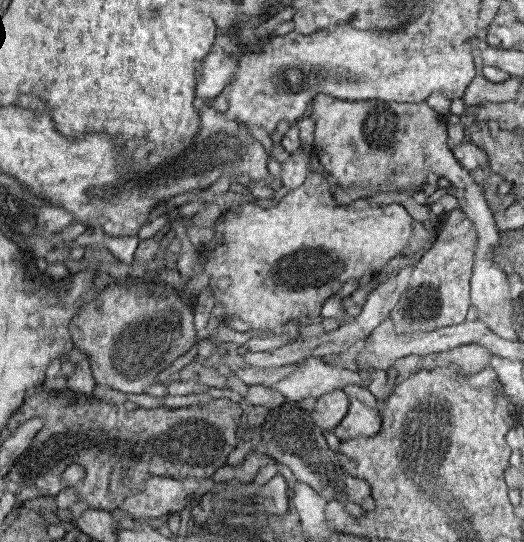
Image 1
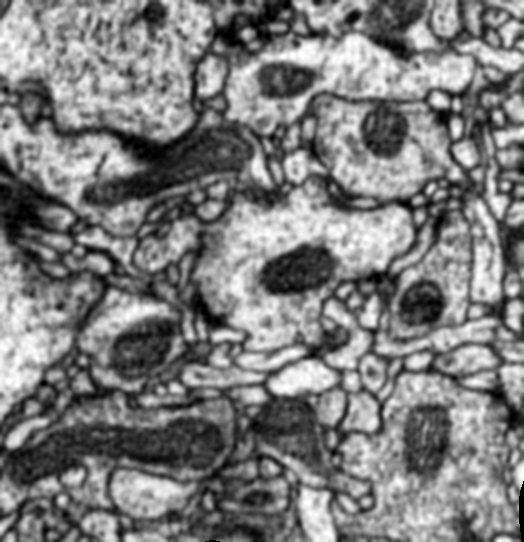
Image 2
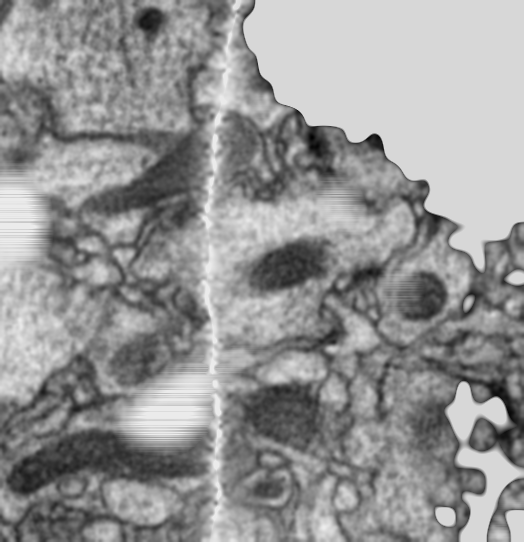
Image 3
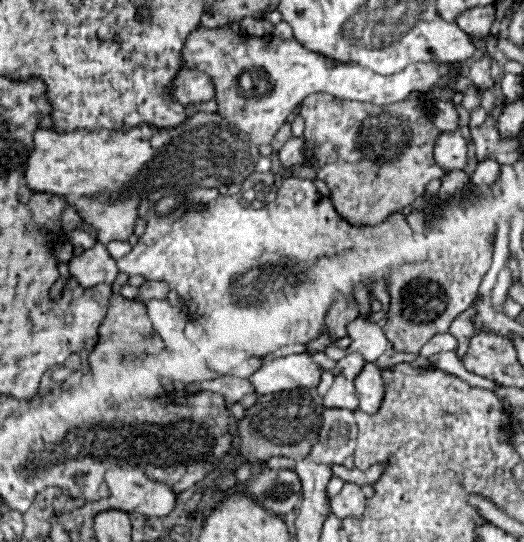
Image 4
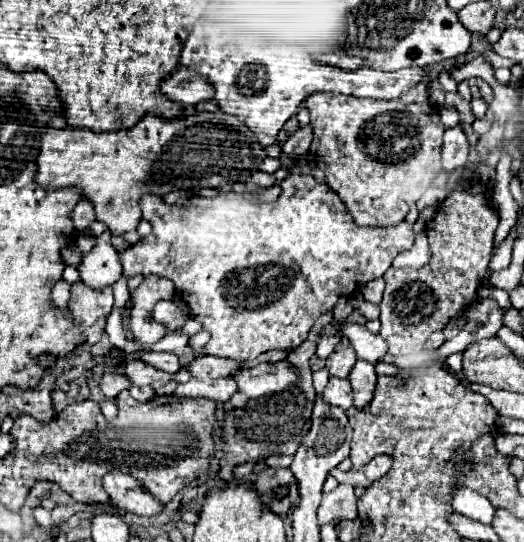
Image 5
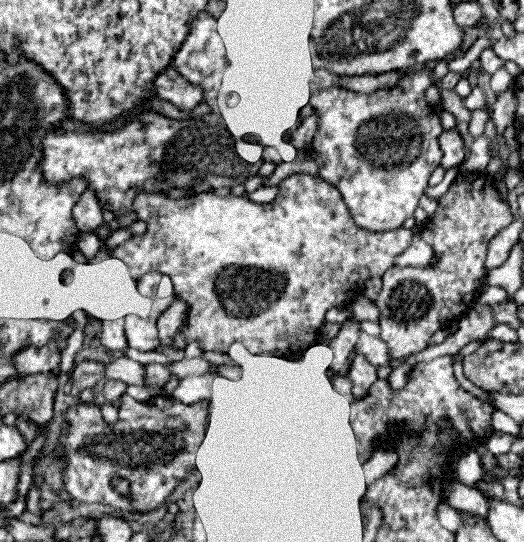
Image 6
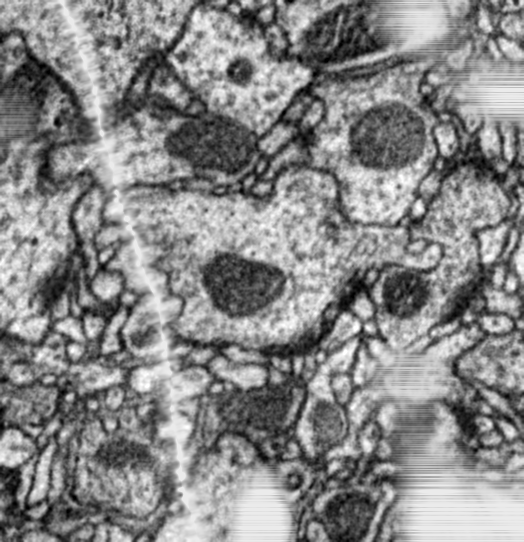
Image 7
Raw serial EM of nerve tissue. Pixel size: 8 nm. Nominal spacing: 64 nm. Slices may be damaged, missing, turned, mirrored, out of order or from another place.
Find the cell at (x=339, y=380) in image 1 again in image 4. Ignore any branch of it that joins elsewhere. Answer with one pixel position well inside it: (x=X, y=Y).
(x=301, y=370)

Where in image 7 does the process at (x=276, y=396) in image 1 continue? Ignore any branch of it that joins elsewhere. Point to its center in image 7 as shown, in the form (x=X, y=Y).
(x=192, y=383)

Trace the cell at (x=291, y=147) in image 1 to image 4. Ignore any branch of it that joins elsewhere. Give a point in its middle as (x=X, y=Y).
(x=284, y=135)

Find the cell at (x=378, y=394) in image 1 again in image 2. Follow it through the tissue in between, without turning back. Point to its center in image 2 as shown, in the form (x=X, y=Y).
(x=373, y=369)

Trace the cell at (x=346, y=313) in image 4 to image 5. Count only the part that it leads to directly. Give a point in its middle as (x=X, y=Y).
(x=274, y=424)

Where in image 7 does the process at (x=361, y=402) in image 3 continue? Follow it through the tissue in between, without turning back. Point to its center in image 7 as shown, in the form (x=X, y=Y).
(x=365, y=369)

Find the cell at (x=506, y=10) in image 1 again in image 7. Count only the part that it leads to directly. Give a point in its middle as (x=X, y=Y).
(x=459, y=4)

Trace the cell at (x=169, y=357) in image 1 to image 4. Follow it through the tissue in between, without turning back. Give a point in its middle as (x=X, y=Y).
(x=127, y=335)

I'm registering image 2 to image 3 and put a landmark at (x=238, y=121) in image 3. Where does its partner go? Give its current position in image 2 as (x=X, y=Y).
(x=239, y=129)

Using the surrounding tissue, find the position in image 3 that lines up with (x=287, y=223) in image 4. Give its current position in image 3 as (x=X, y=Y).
(x=293, y=212)

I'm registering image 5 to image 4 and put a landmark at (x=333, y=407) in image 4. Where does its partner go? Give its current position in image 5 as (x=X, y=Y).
(x=327, y=410)

